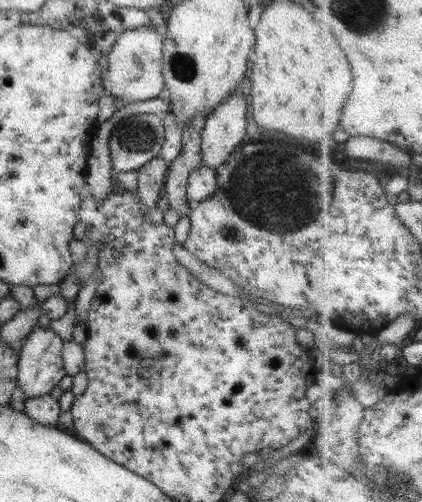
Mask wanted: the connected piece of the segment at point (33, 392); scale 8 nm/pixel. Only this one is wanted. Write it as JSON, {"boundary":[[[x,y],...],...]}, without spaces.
{"boundary":[[[38,324],[28,334],[22,343],[19,353],[19,366],[17,384],[24,392],[25,398],[36,397],[50,393],[55,386],[61,383],[66,376],[64,360],[62,357],[63,347],[66,341],[59,337],[50,326],[40,327]]]}

